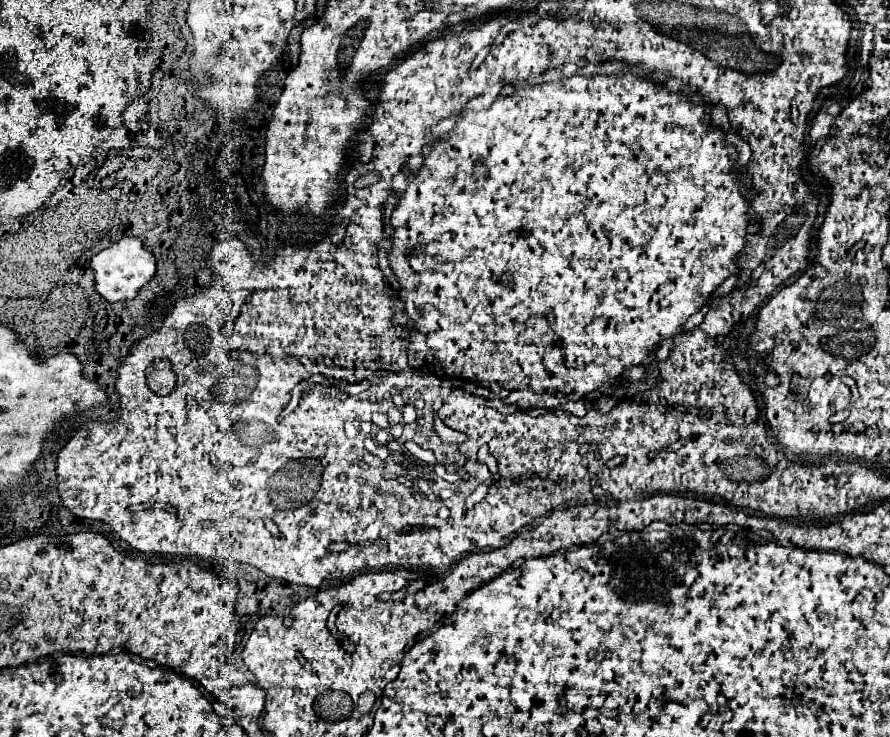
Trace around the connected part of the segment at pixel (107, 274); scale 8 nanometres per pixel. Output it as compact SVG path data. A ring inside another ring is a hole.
M123 237L111 247L103 249L101 253L93 255L91 259L91 269L95 273L95 289L101 297L107 301L129 301L135 299L139 289L147 285L155 273L157 273L157 261L155 257L145 249L145 245L137 237Z

